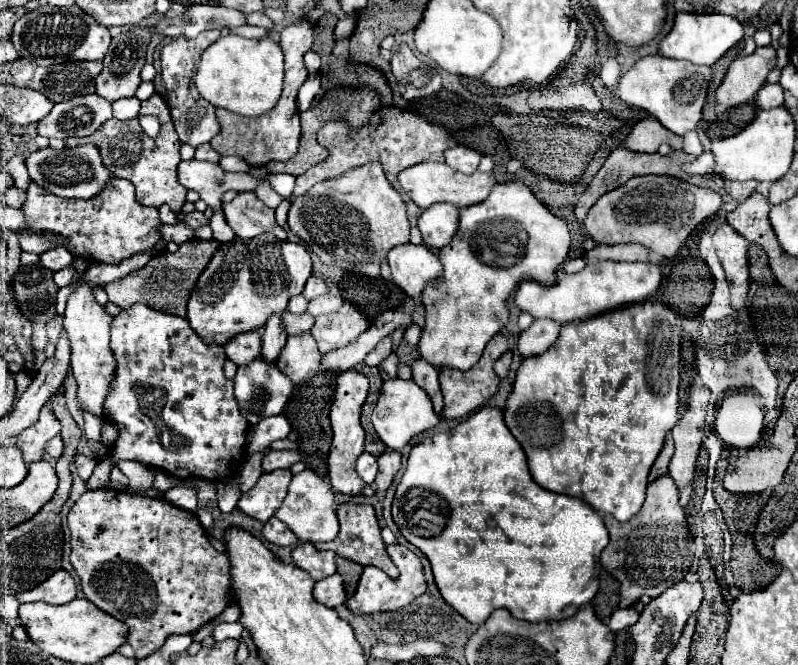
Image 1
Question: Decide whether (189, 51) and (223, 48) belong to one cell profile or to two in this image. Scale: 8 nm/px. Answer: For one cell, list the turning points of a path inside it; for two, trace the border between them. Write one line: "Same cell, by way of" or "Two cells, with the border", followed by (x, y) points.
Two cells, with the border (215, 108), (198, 93), (195, 86), (195, 76), (197, 64), (201, 60), (202, 53), (214, 41), (217, 41), (221, 35)

